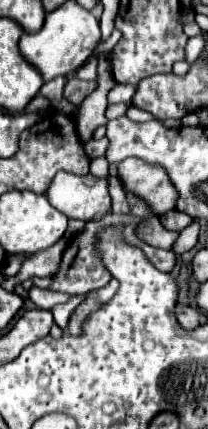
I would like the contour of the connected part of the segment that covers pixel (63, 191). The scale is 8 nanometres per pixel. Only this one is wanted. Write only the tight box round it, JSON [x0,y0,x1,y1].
[46,173,110,221]

